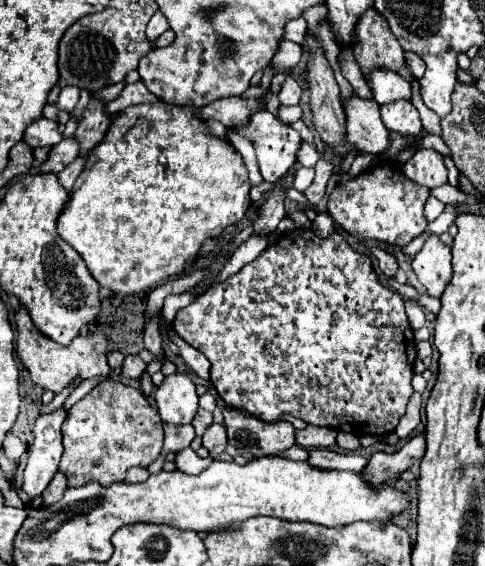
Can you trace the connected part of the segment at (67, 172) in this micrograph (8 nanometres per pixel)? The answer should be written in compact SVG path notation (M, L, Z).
M79 156L79 158L77 158L75 162L71 162L63 172L59 172L59 174L57 174L59 184L63 184L63 188L65 188L67 192L71 192L73 182L75 182L75 178L81 174L81 170L83 170L85 162L87 162L87 156Z

